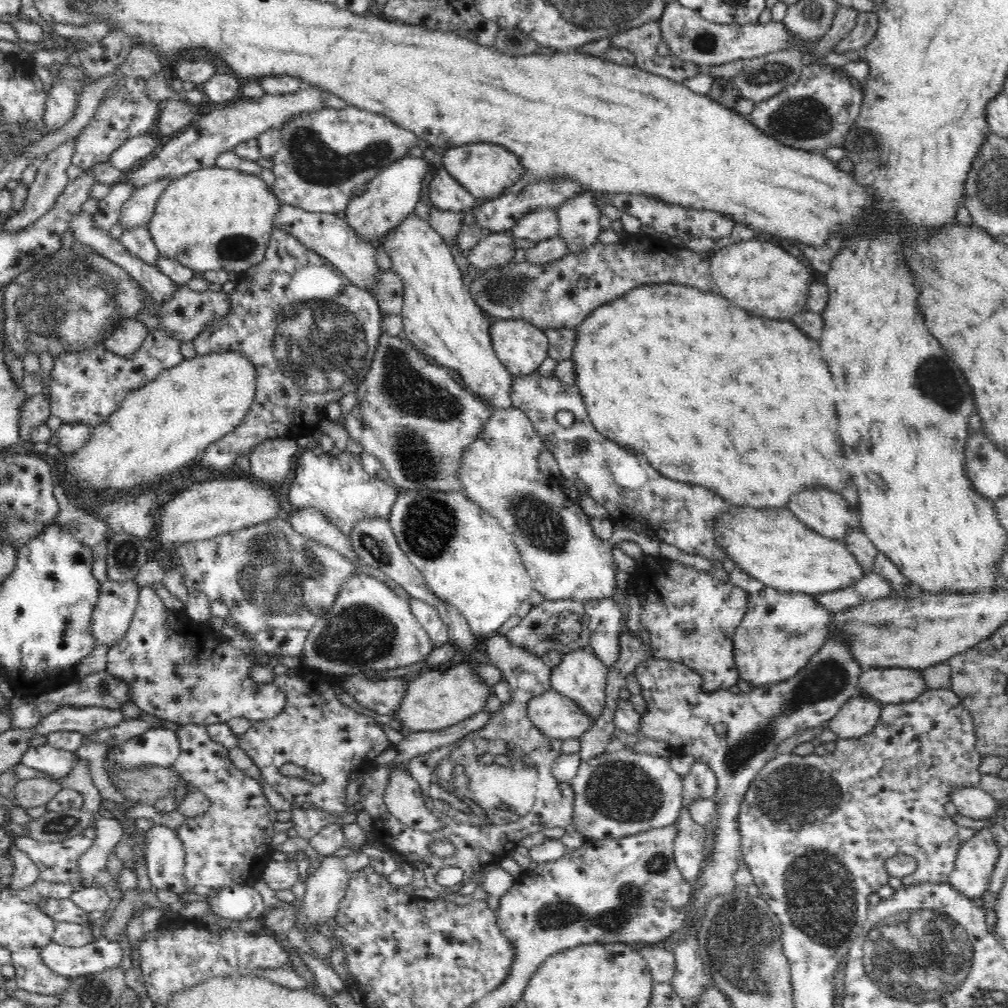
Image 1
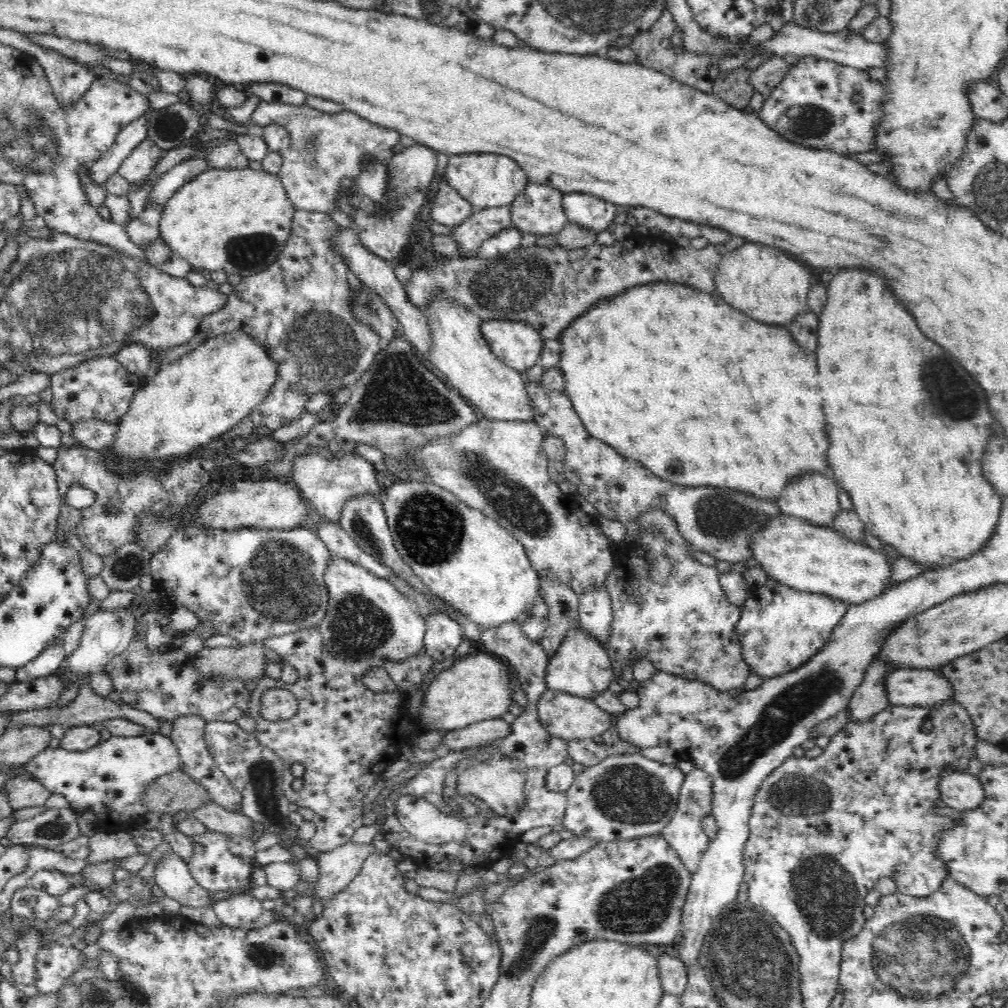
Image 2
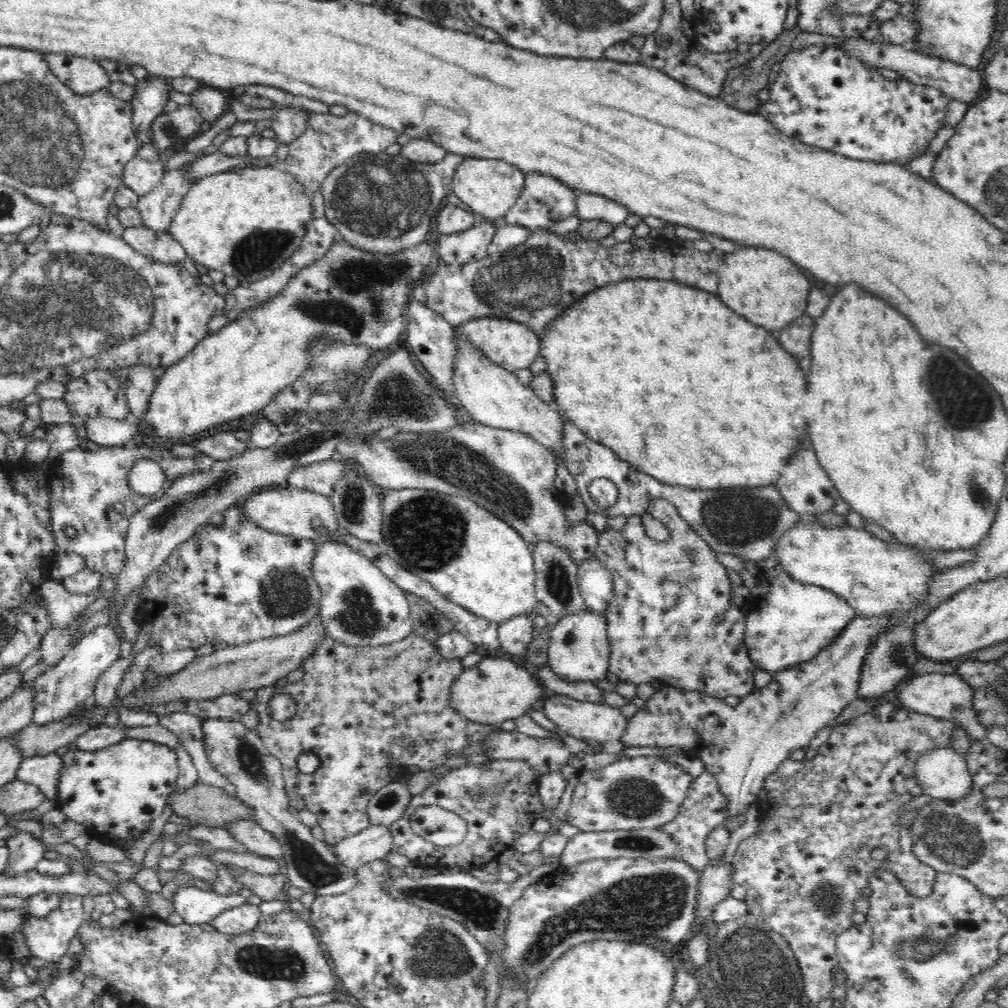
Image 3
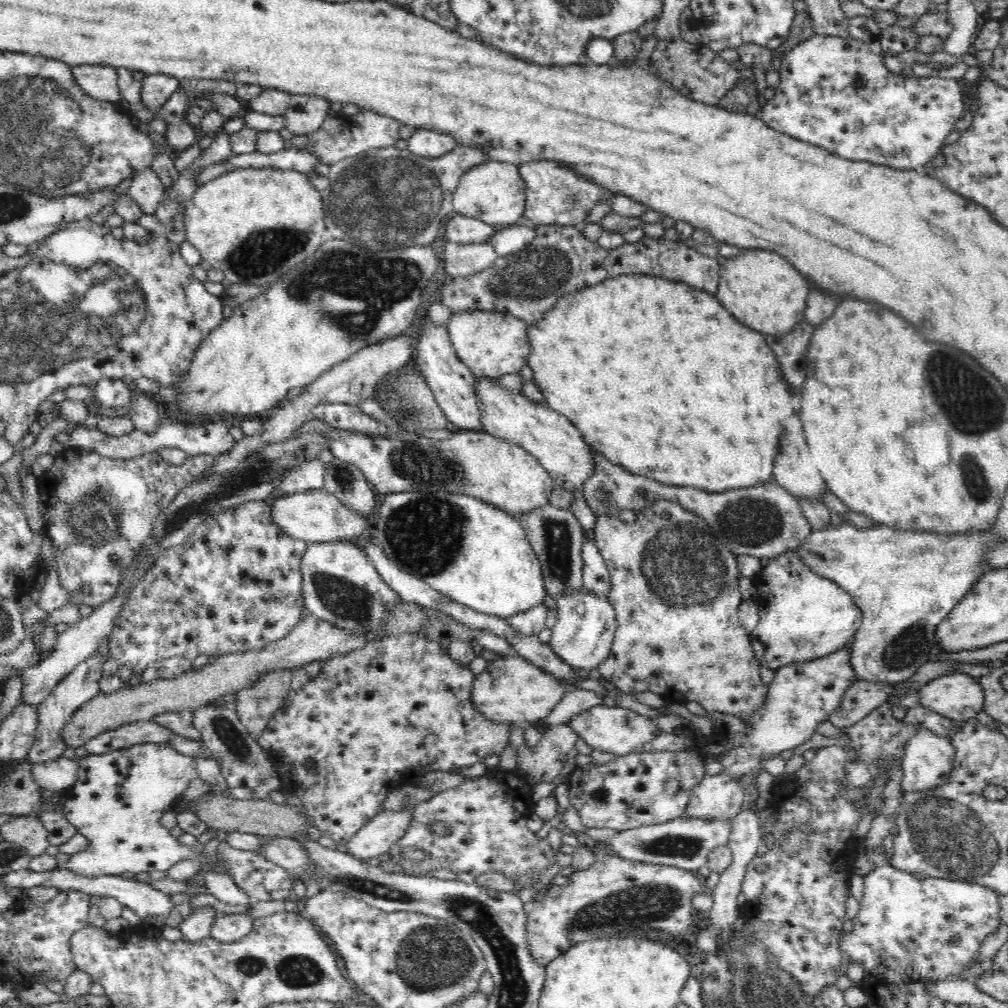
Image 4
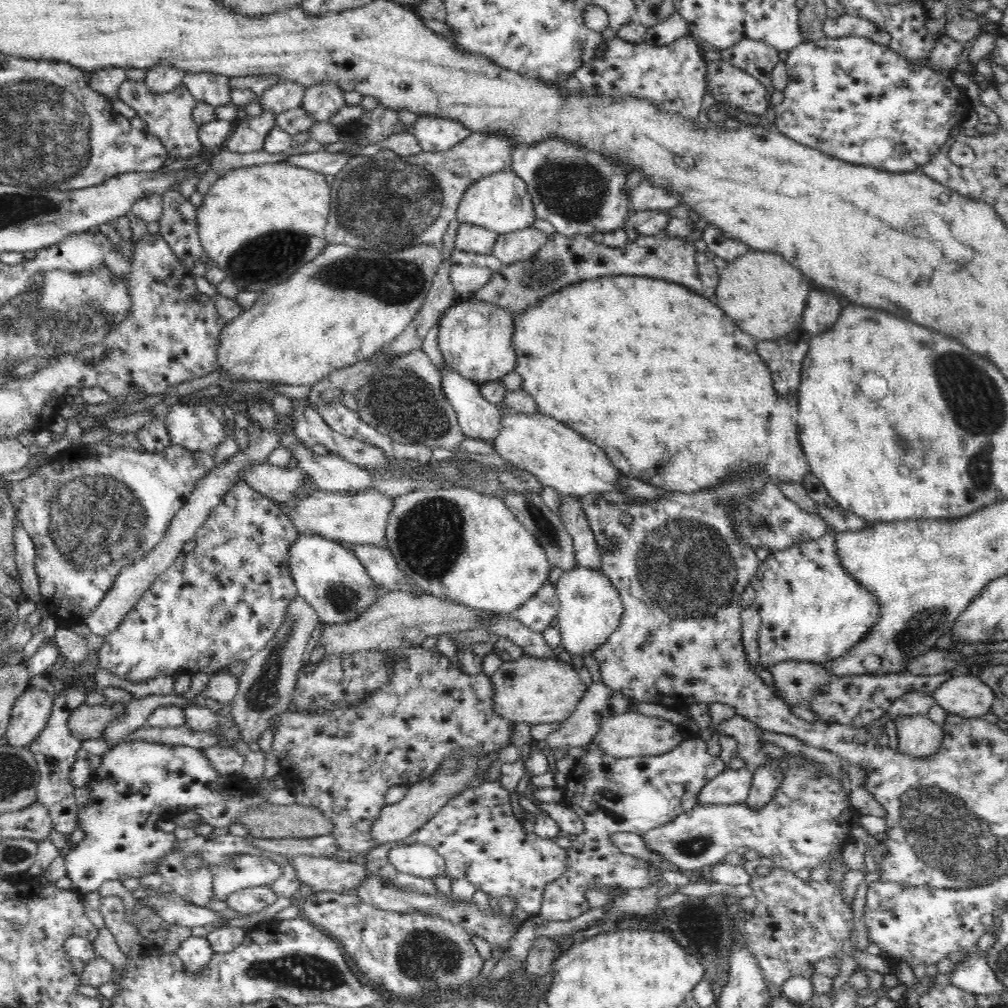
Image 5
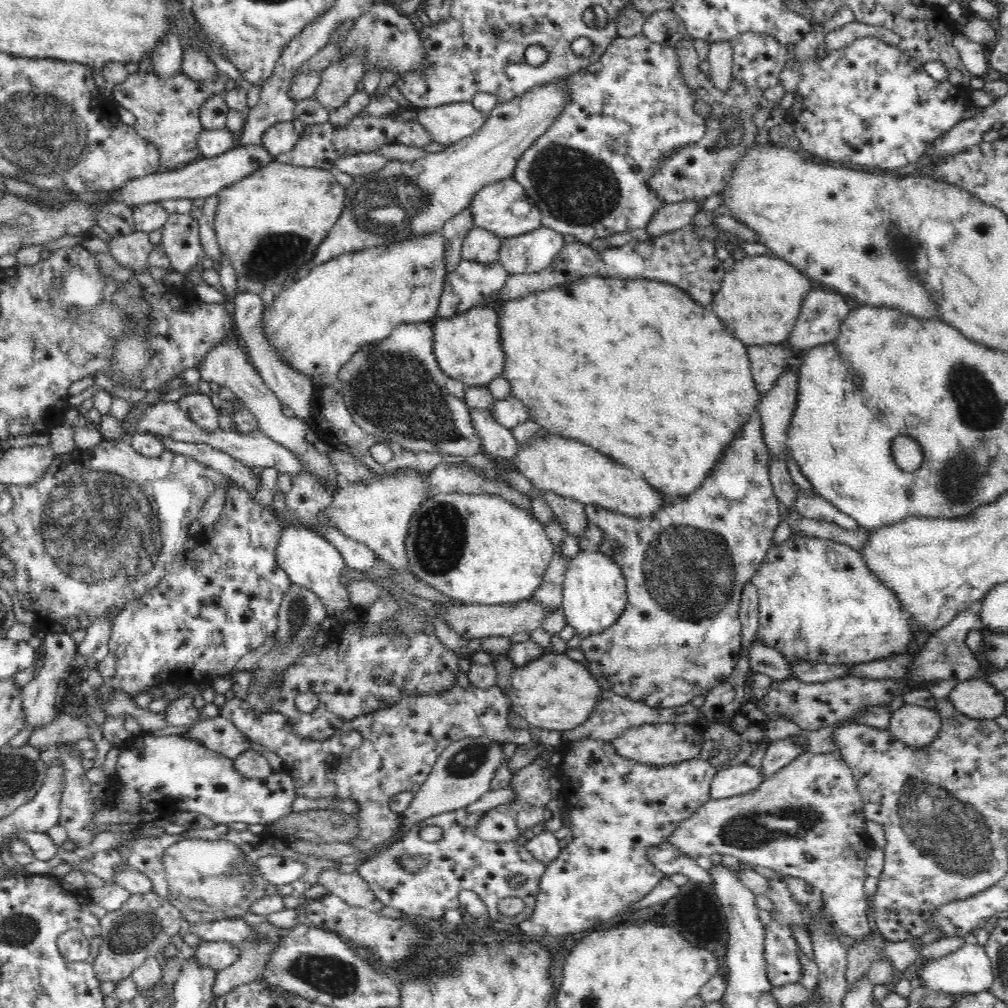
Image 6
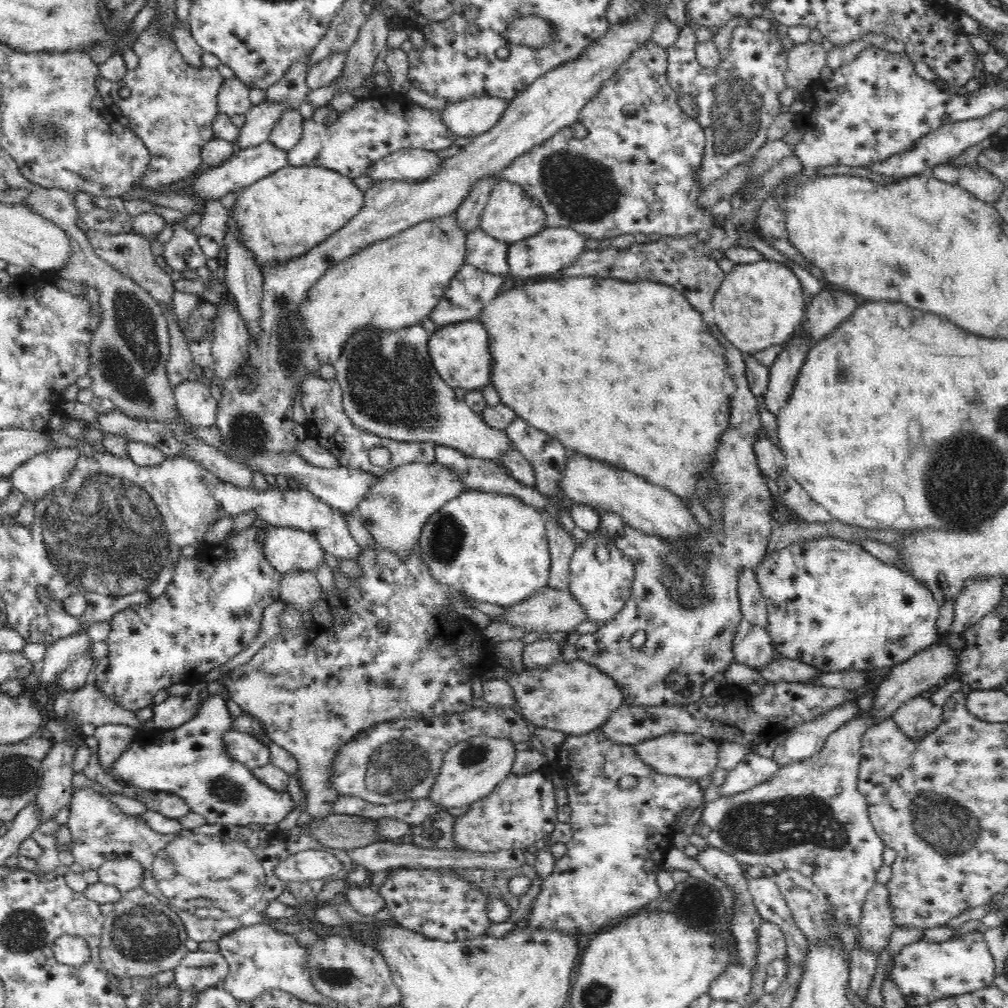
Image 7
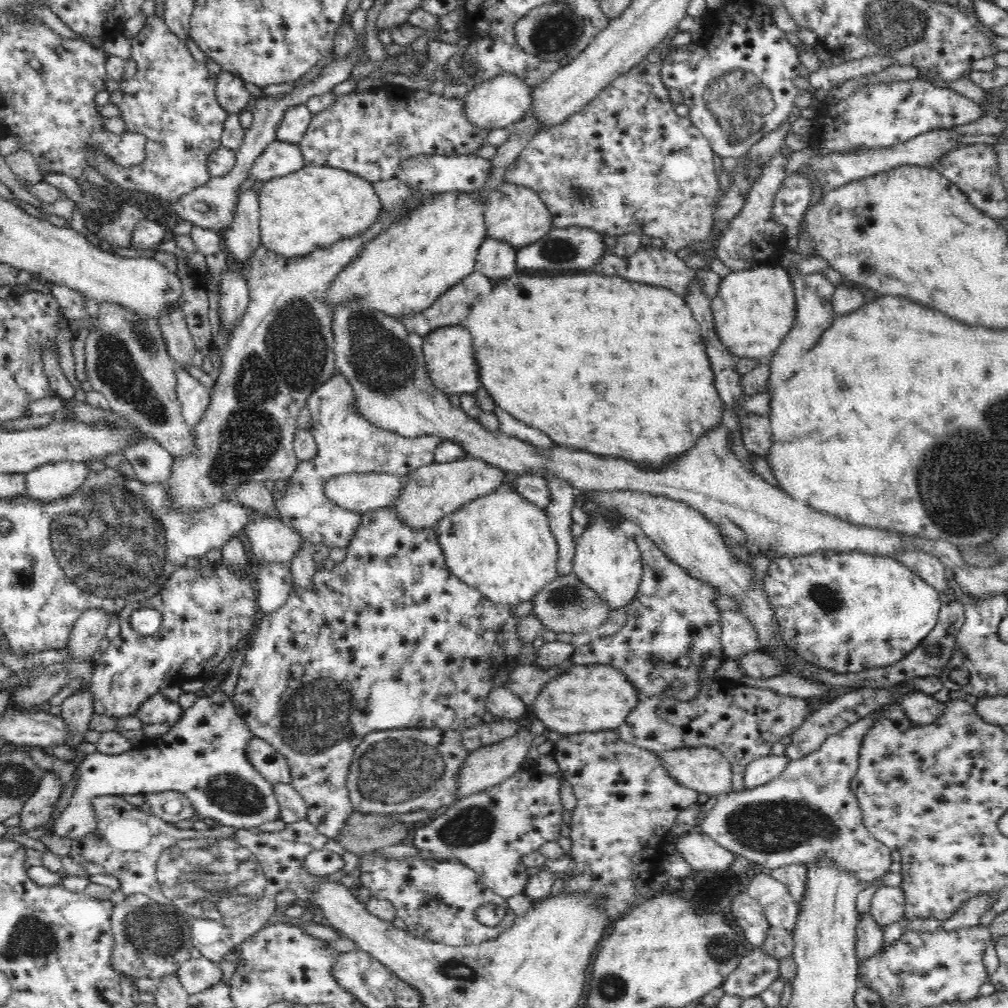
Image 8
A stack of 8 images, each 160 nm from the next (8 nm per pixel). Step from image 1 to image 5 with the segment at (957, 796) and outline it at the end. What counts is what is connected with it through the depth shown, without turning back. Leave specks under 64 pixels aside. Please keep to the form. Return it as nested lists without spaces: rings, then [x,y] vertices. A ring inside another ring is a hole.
[[[925,714],[900,716],[896,724],[898,750],[911,758],[930,758],[938,752],[944,738],[943,727],[928,720]]]

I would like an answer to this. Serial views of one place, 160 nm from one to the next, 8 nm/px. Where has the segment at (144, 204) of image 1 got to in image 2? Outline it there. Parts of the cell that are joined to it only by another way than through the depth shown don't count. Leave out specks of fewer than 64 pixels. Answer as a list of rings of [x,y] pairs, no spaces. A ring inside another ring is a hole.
[[[207,159],[182,160],[154,182],[154,186],[146,198],[147,204],[155,206],[155,208],[163,208],[166,201],[170,200],[170,197],[180,188],[180,185],[186,184],[186,181],[208,168]]]

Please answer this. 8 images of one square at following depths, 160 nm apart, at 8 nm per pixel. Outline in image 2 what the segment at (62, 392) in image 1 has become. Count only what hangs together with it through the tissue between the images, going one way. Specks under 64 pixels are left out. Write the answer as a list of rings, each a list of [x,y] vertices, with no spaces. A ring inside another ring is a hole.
[[[160,348],[152,349],[149,357],[149,365],[145,370],[145,375],[141,377],[138,373],[128,372],[128,369],[113,356],[90,357],[70,368],[50,373],[51,410],[54,410],[58,419],[67,420],[72,425],[80,420],[89,419],[117,423],[130,406],[134,393],[148,383],[150,378],[156,376],[158,368],[162,366],[164,352]]]

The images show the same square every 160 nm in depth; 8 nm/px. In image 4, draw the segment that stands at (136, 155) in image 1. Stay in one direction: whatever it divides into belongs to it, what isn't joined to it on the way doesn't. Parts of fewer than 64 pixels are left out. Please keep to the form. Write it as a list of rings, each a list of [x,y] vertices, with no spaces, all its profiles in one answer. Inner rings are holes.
[[[151,166],[138,169],[130,182],[127,193],[140,205],[143,214],[154,214],[158,201],[165,191],[162,179]]]

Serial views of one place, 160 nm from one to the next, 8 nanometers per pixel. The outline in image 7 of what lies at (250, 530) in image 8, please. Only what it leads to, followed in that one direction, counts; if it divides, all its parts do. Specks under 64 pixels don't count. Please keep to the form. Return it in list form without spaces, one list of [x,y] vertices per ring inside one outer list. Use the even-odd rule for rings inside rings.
[[[269,526],[263,530],[267,560],[280,574],[313,572],[326,564],[322,544],[310,533],[300,529]]]

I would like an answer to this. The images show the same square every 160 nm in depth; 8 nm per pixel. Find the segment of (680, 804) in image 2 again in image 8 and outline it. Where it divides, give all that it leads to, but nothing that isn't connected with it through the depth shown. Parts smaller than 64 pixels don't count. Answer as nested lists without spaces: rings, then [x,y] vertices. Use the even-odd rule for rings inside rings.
[[[772,754],[751,760],[746,764],[746,768],[743,768],[743,788],[756,788],[774,780],[774,777],[780,776],[789,762],[786,755],[776,756]]]

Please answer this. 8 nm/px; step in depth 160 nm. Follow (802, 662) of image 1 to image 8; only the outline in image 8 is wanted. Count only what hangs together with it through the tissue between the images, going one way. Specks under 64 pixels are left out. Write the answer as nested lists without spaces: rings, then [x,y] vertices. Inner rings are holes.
[[[816,550],[812,554],[798,554],[798,556],[780,556],[772,560],[766,574],[764,574],[763,596],[765,596],[767,606],[773,612],[773,618],[779,626],[781,635],[786,644],[796,651],[800,657],[822,667],[826,670],[833,670],[837,673],[857,673],[871,668],[890,666],[895,662],[900,662],[904,656],[910,654],[914,648],[920,646],[920,642],[930,634],[938,620],[941,605],[940,593],[930,586],[922,577],[912,572],[909,568],[902,566],[898,561],[889,557],[876,556],[870,553],[859,552],[837,552],[837,550]]]

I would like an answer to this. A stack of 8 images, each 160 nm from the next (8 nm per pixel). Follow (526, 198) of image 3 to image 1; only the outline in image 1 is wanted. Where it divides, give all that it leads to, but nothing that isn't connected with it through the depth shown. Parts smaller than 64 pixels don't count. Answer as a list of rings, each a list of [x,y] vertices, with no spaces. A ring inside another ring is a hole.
[[[540,208],[537,212],[529,213],[523,217],[510,231],[514,238],[526,238],[532,242],[540,242],[556,236],[558,229],[557,211]]]

